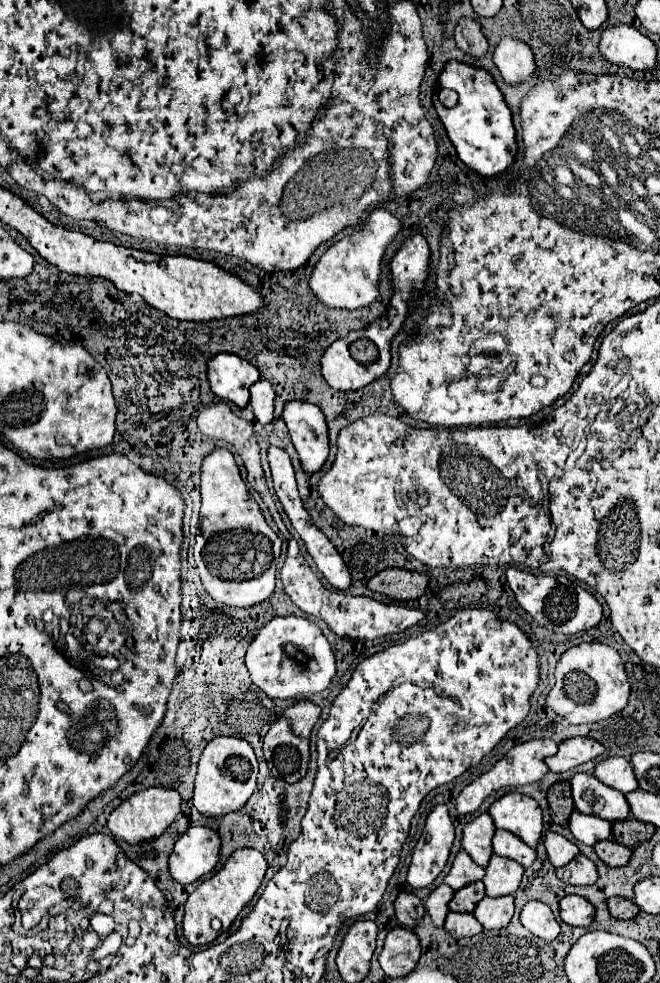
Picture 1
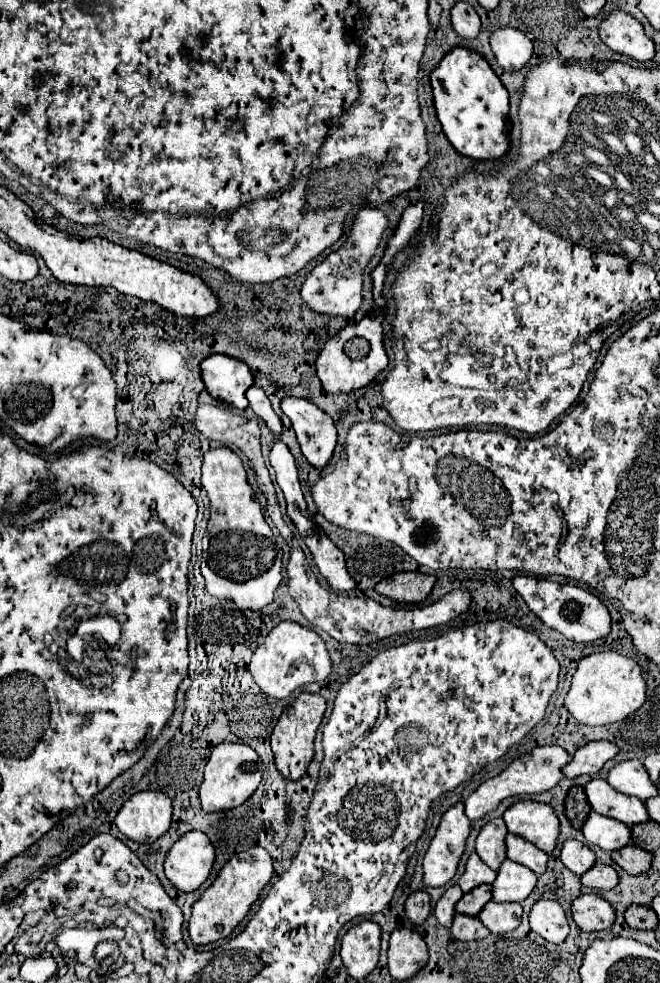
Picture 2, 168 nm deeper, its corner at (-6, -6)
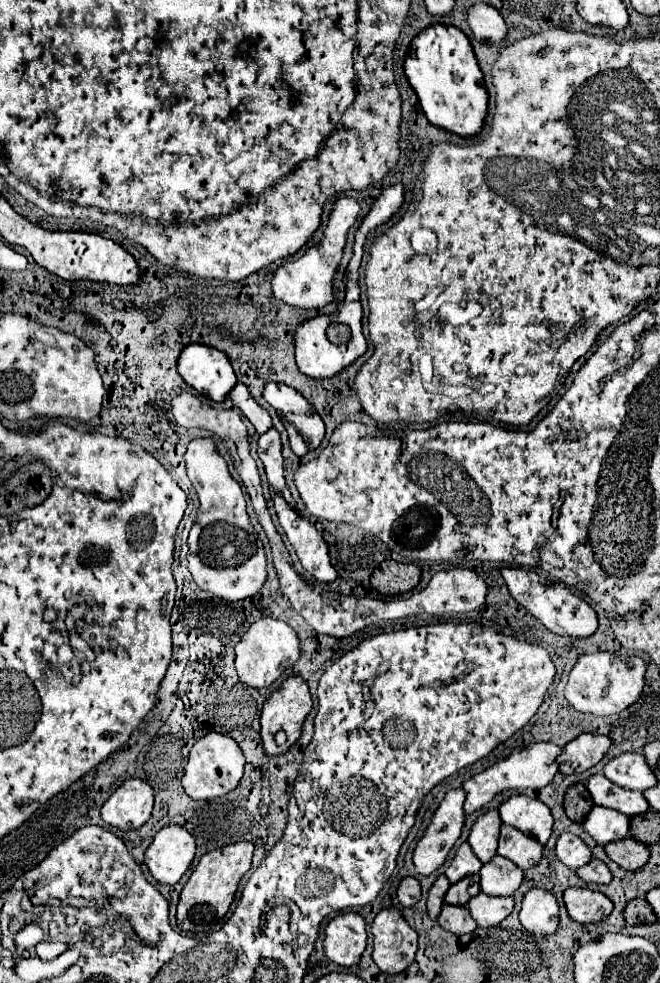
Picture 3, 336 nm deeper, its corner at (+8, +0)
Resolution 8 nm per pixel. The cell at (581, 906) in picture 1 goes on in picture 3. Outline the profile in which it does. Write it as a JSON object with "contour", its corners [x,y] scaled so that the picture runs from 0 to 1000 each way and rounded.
{"contour":[[[861,903],[855,907],[855,920],[867,936],[879,940],[894,940],[894,938],[909,938],[927,928],[924,916],[891,903]]]}

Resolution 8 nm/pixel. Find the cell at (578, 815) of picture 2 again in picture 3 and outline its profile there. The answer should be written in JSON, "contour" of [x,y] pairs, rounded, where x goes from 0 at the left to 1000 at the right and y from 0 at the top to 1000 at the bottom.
{"contour":[[[867,798],[858,804],[855,810],[855,826],[867,836],[882,836],[900,816],[894,814],[894,808],[885,804],[885,798]]]}

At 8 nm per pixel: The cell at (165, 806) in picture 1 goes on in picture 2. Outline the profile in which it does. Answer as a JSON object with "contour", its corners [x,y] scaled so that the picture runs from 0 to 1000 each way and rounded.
{"contour":[[[239,804],[203,808],[176,828],[179,844],[203,857],[233,857],[261,836],[261,814]]]}

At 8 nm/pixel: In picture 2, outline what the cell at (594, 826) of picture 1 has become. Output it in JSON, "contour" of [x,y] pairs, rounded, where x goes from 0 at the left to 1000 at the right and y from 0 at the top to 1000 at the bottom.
{"contour":[[[894,826],[891,834],[882,840],[891,859],[903,859],[918,867],[930,867],[933,863],[945,863],[955,857],[958,844],[930,832]]]}

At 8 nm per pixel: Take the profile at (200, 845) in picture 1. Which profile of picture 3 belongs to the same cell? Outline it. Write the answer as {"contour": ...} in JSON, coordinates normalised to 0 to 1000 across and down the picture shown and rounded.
{"contour":[[[276,840],[245,842],[221,865],[221,881],[242,899],[267,899],[294,875],[294,850]]]}

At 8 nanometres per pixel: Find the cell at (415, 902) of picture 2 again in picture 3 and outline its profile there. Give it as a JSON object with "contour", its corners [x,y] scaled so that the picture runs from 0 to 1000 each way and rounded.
{"contour":[[[618,891],[618,893],[612,893],[612,895],[606,897],[600,909],[603,909],[606,920],[621,924],[621,922],[627,922],[627,920],[636,916],[636,897],[633,897],[630,893]]]}

